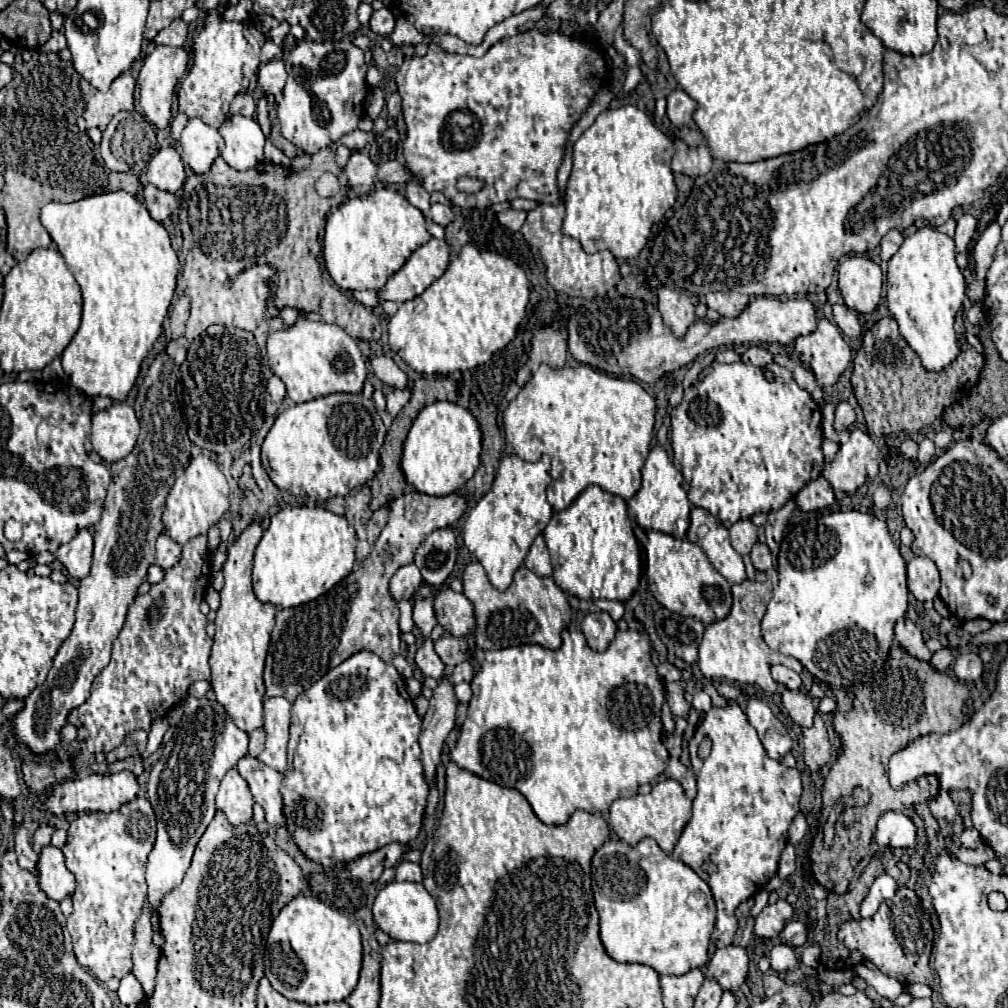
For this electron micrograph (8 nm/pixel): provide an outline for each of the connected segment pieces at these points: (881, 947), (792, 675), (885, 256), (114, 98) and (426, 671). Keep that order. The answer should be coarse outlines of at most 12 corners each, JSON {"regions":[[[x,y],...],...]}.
{"regions":[[[886,902],[866,920],[840,928],[848,948],[862,952],[902,986],[932,986],[933,947],[904,954]],[[776,664],[772,678],[778,684],[790,688],[800,688],[800,676],[794,670]],[[890,230],[880,242],[880,258],[888,262],[904,236]],[[120,74],[108,92],[82,80],[86,128],[106,128],[134,110],[136,80]],[[432,640],[416,652],[416,666],[424,676],[442,678],[444,662],[434,652]]]}

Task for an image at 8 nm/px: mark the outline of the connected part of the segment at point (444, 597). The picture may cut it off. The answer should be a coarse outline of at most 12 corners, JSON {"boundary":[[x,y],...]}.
{"boundary":[[450,588],[434,598],[438,624],[468,636],[472,602]]}

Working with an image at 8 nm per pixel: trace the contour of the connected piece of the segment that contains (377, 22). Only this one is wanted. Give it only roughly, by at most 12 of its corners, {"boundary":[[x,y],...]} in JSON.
{"boundary":[[386,6],[370,18],[374,34],[388,36],[394,30],[394,16]]}

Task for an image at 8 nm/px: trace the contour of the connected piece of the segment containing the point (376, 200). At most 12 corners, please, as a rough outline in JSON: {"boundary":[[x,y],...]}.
{"boundary":[[376,188],[328,218],[342,290],[380,290],[430,238],[418,208]]}

